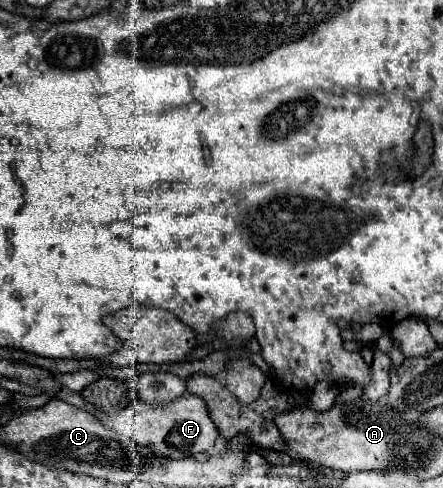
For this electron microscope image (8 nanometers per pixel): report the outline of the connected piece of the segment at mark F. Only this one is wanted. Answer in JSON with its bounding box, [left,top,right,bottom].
[112,395,218,459]

